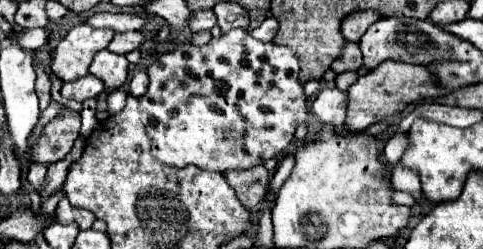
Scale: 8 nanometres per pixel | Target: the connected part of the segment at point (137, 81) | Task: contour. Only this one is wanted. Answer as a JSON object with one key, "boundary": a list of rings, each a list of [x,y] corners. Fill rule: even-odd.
{"boundary":[[[137,72],[131,82],[129,82],[129,94],[135,98],[141,98],[147,92],[147,74],[145,72]]]}

